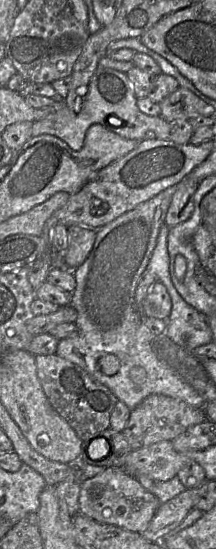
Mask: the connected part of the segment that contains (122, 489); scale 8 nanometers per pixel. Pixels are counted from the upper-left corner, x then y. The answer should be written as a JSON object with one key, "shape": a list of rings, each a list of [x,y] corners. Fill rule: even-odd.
{"shape":[[[106,468],[98,475],[81,482],[79,513],[97,522],[142,533],[160,506],[158,499],[123,468]]]}

